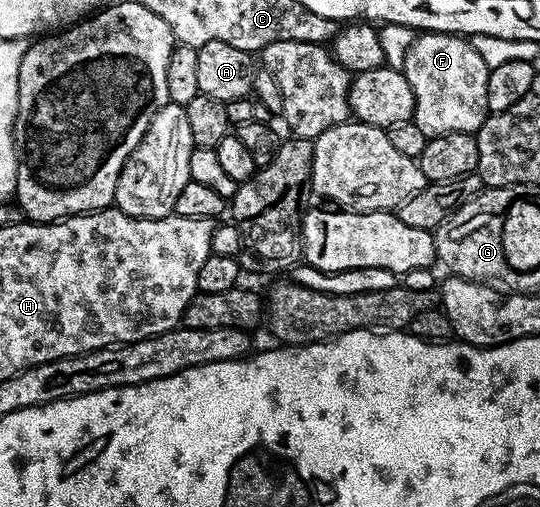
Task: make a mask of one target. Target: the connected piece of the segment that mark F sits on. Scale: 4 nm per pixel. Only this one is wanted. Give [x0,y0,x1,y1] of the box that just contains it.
[400,31,490,139]

